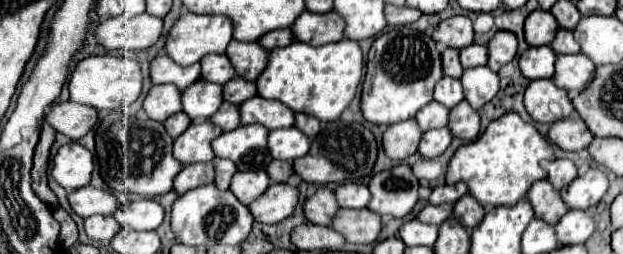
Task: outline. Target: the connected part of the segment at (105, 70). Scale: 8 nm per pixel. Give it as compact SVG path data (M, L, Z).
M96 55L78 61L68 83L70 101L80 105L90 105L94 109L108 109L108 111L114 111L124 103L128 105L136 101L140 89L142 89L140 65L128 57L114 57L114 55Z

